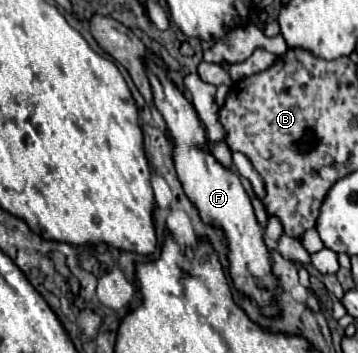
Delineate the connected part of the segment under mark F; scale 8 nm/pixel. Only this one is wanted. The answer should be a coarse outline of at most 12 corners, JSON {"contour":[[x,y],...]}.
{"contour":[[147,62],[185,194],[225,230],[231,276],[265,314],[277,282],[247,192],[203,152],[193,104]]}

